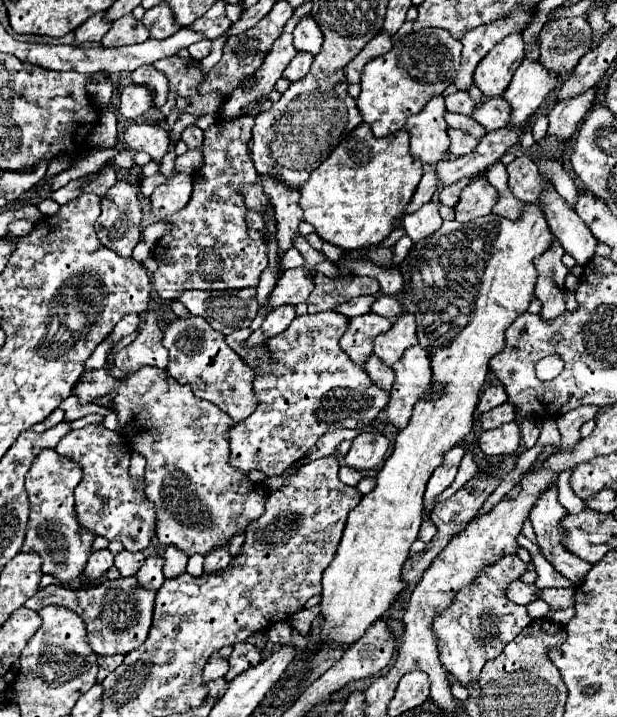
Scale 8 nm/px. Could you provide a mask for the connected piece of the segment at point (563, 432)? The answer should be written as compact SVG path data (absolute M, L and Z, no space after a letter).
M584 405L584 407L572 409L566 415L562 415L556 421L558 431L560 431L560 437L562 437L560 449L572 449L582 439L582 435L580 435L582 423L586 423L588 419L594 419L596 413L598 413L598 407L596 405Z

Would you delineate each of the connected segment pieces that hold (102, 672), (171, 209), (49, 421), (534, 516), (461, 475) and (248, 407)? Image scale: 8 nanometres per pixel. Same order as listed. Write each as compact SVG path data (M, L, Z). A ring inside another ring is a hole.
M112 655L112 657L98 657L98 679L96 683L102 683L108 673L112 673L118 665L122 665L124 655Z
M176 173L174 177L166 179L166 183L156 187L150 197L154 219L162 221L164 217L180 211L188 203L190 195L192 195L192 175Z
M54 409L42 423L38 423L38 425L34 425L32 429L36 431L36 433L42 433L42 431L46 431L46 429L50 429L50 427L54 427L54 425L58 425L60 421L64 419L64 411L62 409Z
M552 483L536 501L536 505L530 511L530 523L538 537L538 547L542 549L542 555L546 561L562 573L566 579L572 581L572 585L580 585L586 577L586 573L592 569L592 563L580 561L580 557L572 557L560 541L564 539L564 531L560 529L560 517L566 515L566 509L558 503L558 487Z
M474 438L470 443L467 444L467 452L463 457L458 473L452 483L452 485L445 490L441 495L439 495L432 503L436 505L439 502L449 499L456 491L458 491L467 481L469 481L479 470L477 463L474 461L472 454L472 448L476 443L476 438Z
M176 317L164 327L162 333L162 345L170 353L166 371L172 379L176 379L180 385L190 385L196 397L214 403L234 421L242 421L254 413L258 405L252 387L256 373L248 365L244 365L244 361L240 361L240 357L224 341L224 335L214 331L204 317Z

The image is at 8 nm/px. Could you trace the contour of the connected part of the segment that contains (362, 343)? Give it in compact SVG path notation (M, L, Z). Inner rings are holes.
M366 313L356 319L350 319L346 333L340 339L340 349L360 367L368 361L372 355L372 341L376 335L388 331L392 323L376 313Z

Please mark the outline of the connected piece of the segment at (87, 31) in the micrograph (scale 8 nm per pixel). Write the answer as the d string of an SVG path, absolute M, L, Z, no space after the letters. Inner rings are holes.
M100 11L76 29L76 41L100 41L110 27L112 21L106 21L106 11Z

